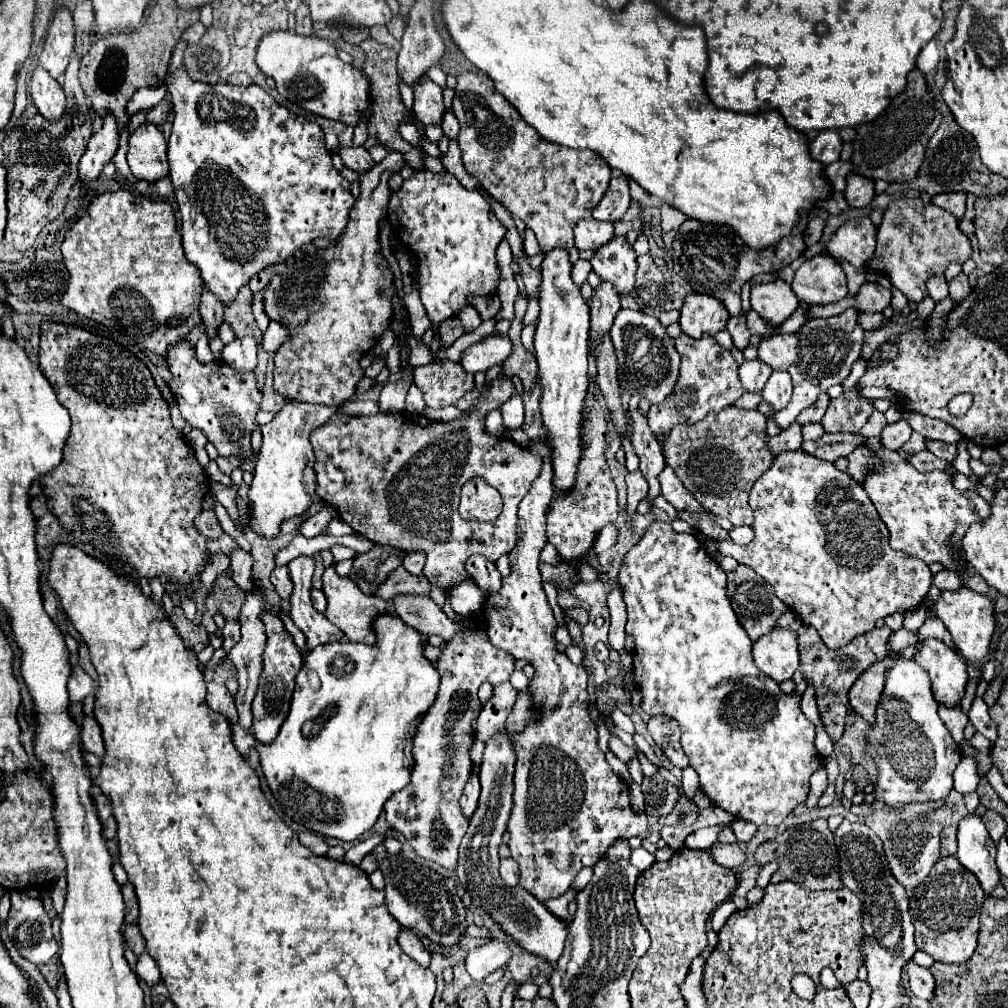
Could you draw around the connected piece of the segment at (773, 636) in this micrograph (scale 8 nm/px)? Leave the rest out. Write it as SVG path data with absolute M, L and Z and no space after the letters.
M776 627L774 631L766 633L762 639L754 641L752 653L754 653L754 663L758 665L758 669L766 673L768 677L774 677L778 683L792 679L794 671L798 669L798 641L796 641L796 633L792 633L790 629Z

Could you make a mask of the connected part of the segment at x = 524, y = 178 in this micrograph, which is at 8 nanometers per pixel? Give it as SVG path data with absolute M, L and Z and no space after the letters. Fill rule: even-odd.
M460 73L456 81L452 111L460 123L458 145L466 171L474 175L514 217L520 217L526 227L536 233L538 245L544 253L556 247L572 249L572 229L580 219L592 219L590 209L602 199L610 183L610 167L606 167L606 163L602 163L592 151L546 143L534 127L524 123L518 111L494 89L484 73ZM474 105L490 111L492 119L478 123Z

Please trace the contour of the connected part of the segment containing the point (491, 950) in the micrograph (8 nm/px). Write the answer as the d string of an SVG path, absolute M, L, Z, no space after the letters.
M490 939L486 945L480 945L466 955L466 969L474 983L480 985L486 975L496 971L498 967L504 967L510 957L512 951L502 939Z

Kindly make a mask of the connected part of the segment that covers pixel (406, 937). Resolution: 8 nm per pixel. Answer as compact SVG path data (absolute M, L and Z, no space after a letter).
M402 929L402 931L400 931L400 937L398 937L398 943L400 943L402 951L404 951L406 955L410 955L414 961L418 961L418 963L424 965L424 967L430 965L430 953L424 951L424 945L420 943L420 937L418 937L416 933Z

